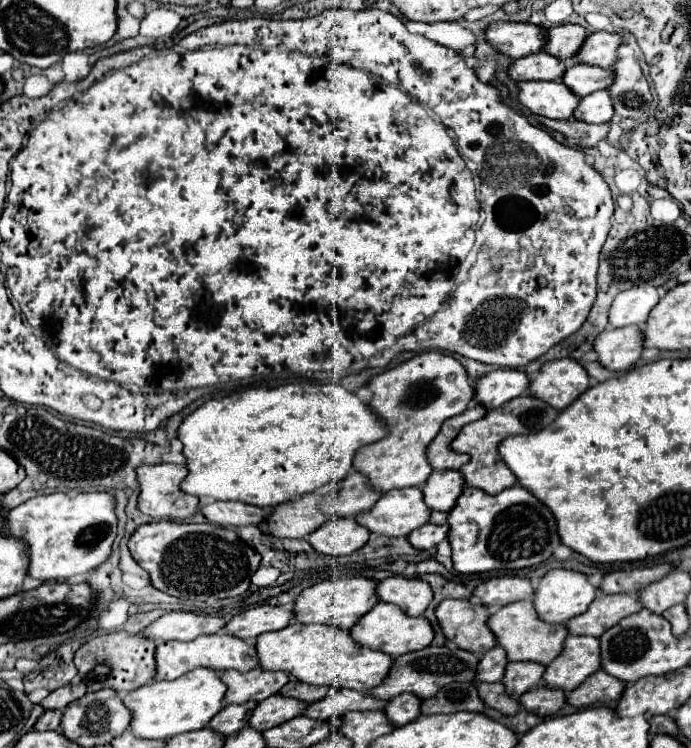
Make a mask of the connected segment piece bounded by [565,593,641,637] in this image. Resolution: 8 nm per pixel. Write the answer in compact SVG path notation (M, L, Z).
M597 595L589 609L565 623L569 635L591 635L601 637L603 631L619 623L623 617L629 617L641 609L637 595Z

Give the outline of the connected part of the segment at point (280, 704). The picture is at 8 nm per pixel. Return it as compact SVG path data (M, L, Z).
M273 695L273 697L257 703L257 707L253 709L253 713L249 717L249 727L257 729L257 731L267 731L269 727L277 727L277 725L301 715L301 711L305 707L307 707L307 703L301 703L297 699Z

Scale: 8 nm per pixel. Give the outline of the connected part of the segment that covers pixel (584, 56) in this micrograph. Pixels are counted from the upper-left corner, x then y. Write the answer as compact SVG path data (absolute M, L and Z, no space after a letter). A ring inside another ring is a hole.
M607 31L589 33L581 49L575 53L575 61L611 69L613 63L617 61L617 49L621 43L623 43L621 35L615 35L615 33L607 33Z

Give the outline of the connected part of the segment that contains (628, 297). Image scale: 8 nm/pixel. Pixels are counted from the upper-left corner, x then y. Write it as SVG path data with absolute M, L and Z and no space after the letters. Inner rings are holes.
M637 285L629 291L623 291L613 301L609 311L609 323L613 327L643 325L649 317L649 311L659 303L659 293L651 285Z

